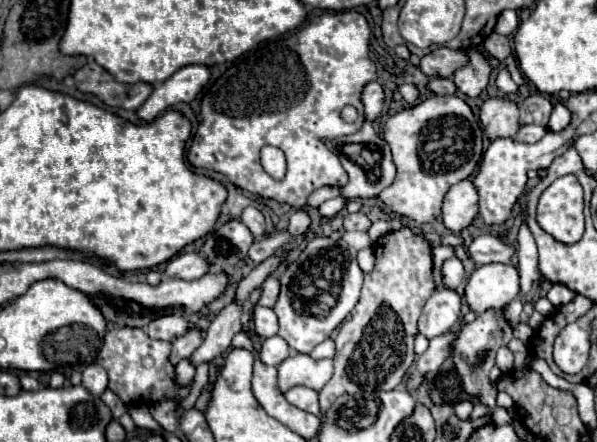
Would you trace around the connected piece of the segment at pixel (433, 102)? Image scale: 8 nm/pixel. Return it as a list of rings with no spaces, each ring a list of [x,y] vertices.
[[[430,96],[424,102],[390,116],[384,124],[384,140],[388,142],[390,152],[392,152],[396,178],[388,188],[380,192],[380,200],[386,204],[386,208],[392,214],[412,218],[420,224],[432,222],[434,218],[440,216],[442,198],[448,192],[448,188],[464,178],[470,178],[476,172],[476,166],[482,156],[480,124],[476,122],[470,106],[458,96]]]

